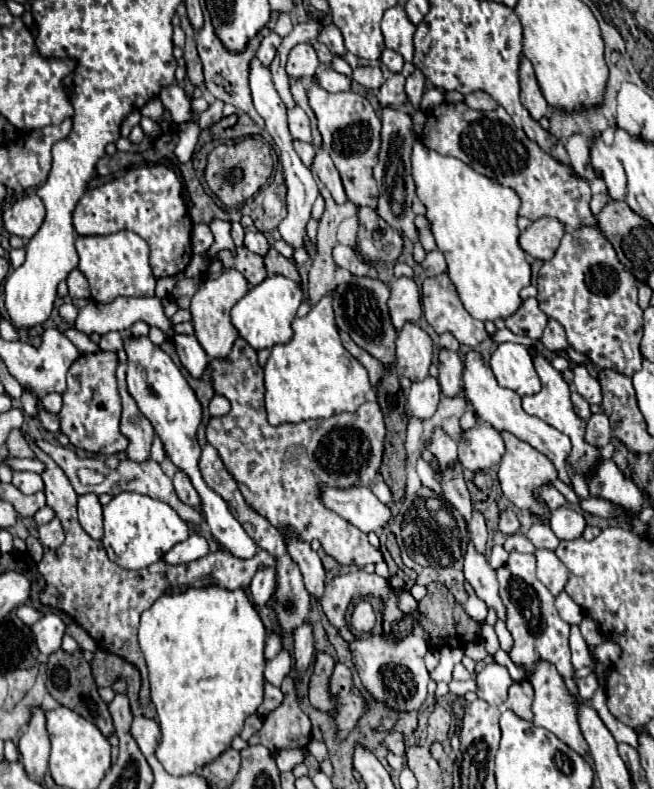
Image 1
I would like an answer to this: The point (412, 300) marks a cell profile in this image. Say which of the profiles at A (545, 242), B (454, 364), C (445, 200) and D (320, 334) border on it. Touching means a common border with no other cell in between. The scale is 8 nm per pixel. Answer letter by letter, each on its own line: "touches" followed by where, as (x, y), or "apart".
A: apart
B: apart
C: apart
D: apart

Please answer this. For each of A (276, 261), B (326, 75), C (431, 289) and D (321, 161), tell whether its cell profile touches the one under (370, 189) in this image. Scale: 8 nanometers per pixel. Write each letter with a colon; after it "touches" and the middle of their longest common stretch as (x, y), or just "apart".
A: apart
B: touches (326, 89)
C: apart
D: touches (338, 172)

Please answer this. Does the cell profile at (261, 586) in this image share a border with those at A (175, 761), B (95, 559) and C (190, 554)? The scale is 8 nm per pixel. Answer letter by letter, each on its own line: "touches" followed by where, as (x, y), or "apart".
A: touches (252, 600)
B: touches (255, 571)
C: apart

